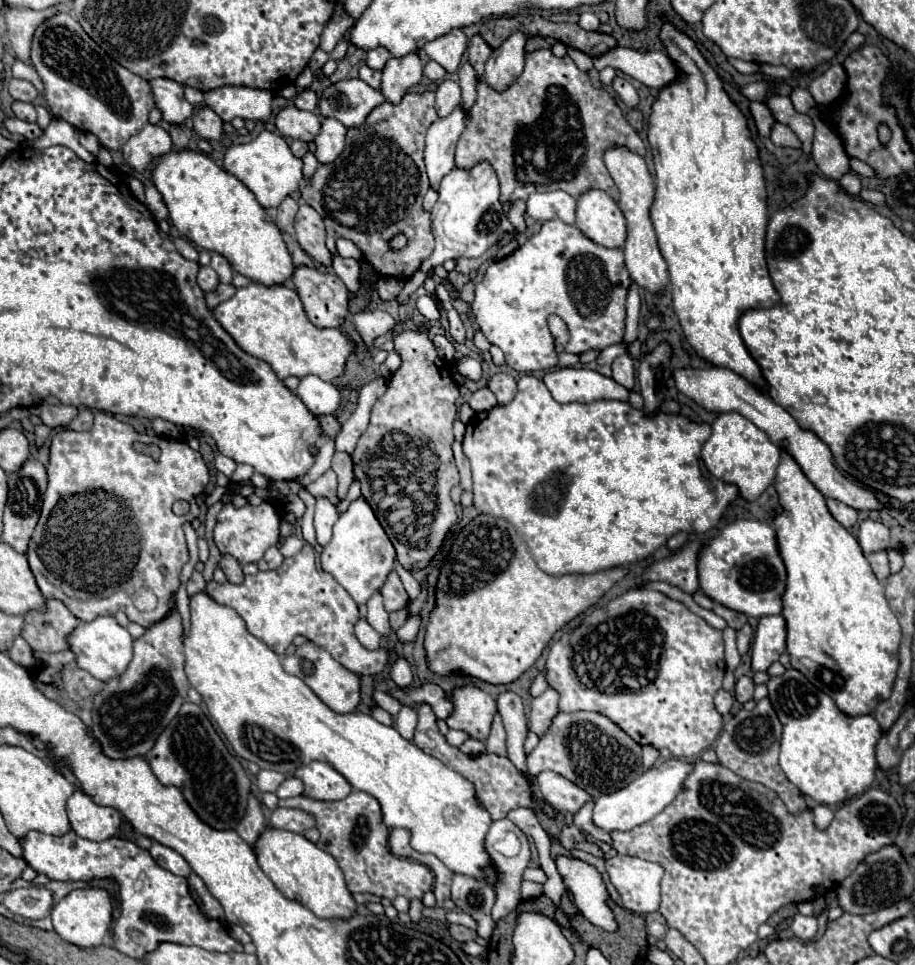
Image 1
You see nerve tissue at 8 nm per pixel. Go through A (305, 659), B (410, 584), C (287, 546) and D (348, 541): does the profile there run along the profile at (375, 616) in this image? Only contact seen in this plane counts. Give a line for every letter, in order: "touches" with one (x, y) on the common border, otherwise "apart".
A: apart
B: apart
C: apart
D: touches (371, 596)

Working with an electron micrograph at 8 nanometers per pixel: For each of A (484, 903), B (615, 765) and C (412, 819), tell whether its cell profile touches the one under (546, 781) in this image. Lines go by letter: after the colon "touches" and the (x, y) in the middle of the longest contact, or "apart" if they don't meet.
A: apart
B: touches (568, 780)
C: apart

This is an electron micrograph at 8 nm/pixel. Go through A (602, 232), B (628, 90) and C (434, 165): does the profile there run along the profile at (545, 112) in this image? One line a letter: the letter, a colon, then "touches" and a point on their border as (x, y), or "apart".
A: touches (600, 190)
B: touches (616, 97)
C: touches (456, 144)

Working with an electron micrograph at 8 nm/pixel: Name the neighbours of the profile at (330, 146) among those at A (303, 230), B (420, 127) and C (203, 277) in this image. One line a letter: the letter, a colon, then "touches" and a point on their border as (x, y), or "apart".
A: apart
B: touches (340, 153)
C: apart

